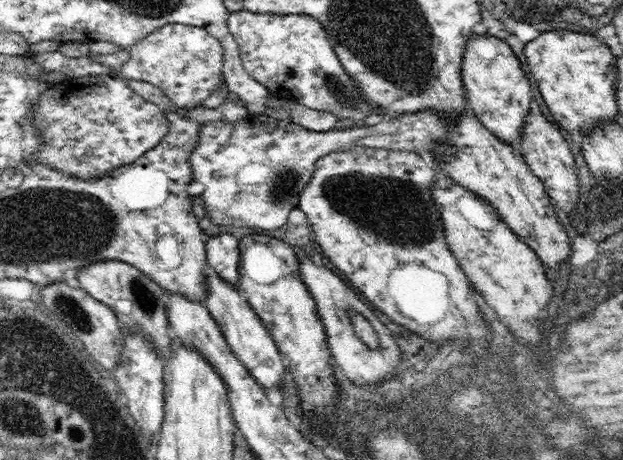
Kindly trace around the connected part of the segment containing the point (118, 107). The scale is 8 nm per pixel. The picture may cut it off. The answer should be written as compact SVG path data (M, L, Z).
M107 73L66 78L66 81L53 85L47 83L47 90L37 98L32 116L31 123L45 144L29 159L37 159L43 165L55 167L57 172L81 179L100 177L110 170L135 162L148 150L155 148L169 132L169 119L162 107L147 102L127 84L127 78L119 75L113 78Z

